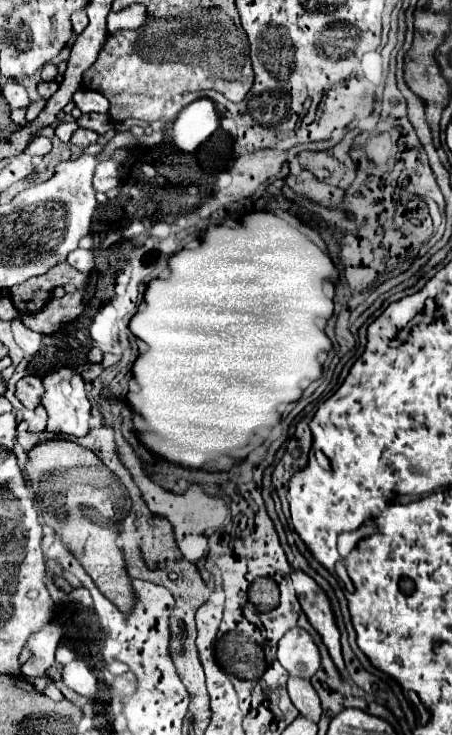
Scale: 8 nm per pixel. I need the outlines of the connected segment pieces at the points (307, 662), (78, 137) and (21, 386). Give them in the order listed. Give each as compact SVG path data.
M293 627L279 641L277 661L289 671L289 675L309 679L317 673L321 655L313 637L305 629Z
M79 127L79 129L73 133L71 143L73 143L73 145L77 145L77 147L89 147L89 145L97 143L97 139L99 139L99 135L97 135L97 133L93 133L93 131L89 131L89 129L81 129L81 127Z
M25 375L15 385L15 397L27 409L35 409L39 405L39 401L41 401L41 395L43 395L43 385L41 385L41 379L35 377L35 375Z

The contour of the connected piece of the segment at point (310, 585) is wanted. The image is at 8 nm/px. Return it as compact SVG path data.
M301 569L291 573L291 581L293 581L295 593L299 597L299 603L305 611L309 623L319 631L337 669L341 673L345 673L345 665L343 665L343 657L341 657L341 643L339 643L341 633L337 629L337 621L335 621L327 593Z

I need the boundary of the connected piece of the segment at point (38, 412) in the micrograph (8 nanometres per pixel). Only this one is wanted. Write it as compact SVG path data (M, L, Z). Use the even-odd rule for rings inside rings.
M39 405L35 410L35 413L29 415L27 423L29 423L29 431L44 431L47 422L47 413L42 405Z

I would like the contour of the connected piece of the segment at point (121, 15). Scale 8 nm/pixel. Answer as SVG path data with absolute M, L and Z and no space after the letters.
M139 3L125 7L119 13L111 13L107 17L107 31L115 33L121 29L139 29L147 21L147 9Z

